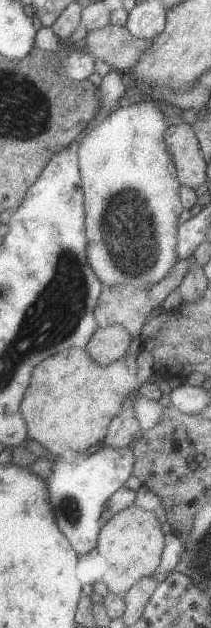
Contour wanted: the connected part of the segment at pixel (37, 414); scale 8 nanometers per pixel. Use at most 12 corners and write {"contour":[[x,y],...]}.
{"contour":[[67,348],[32,370],[19,411],[51,457],[100,444],[130,392],[123,359]]}

